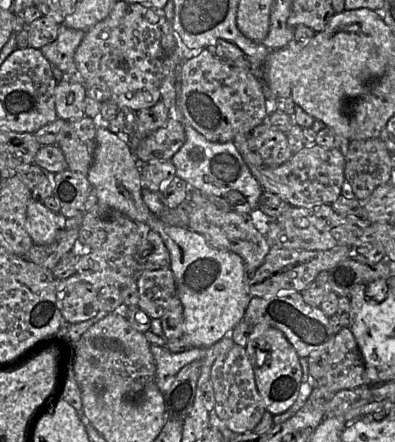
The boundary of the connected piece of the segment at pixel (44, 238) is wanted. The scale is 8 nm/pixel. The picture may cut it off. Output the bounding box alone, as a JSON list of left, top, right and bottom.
[27,199,61,245]

